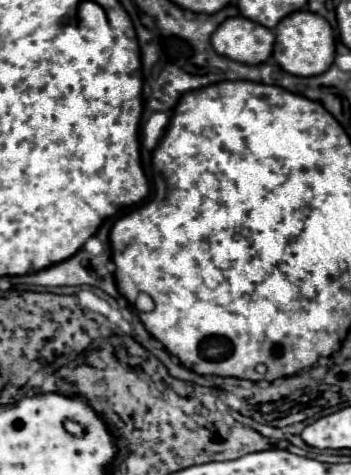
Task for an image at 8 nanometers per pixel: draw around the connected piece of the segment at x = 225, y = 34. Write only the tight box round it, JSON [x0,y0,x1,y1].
[212,16,274,66]

